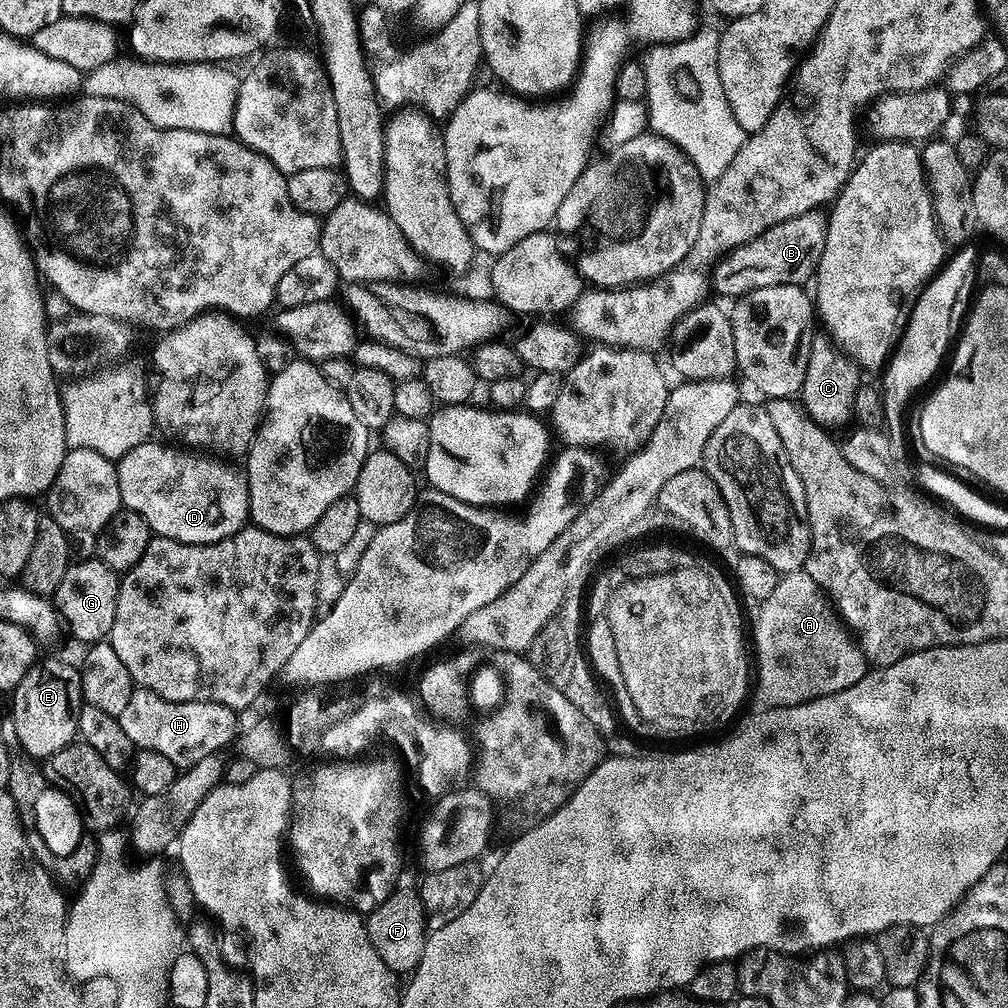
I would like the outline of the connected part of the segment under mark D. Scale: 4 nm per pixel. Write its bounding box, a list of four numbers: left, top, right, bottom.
[115,438,249,544]

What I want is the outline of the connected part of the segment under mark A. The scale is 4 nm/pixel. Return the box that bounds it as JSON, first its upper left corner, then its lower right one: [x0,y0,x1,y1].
[750,570,870,707]

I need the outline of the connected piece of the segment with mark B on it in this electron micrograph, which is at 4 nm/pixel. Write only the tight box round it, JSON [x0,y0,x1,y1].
[710,210,828,298]

